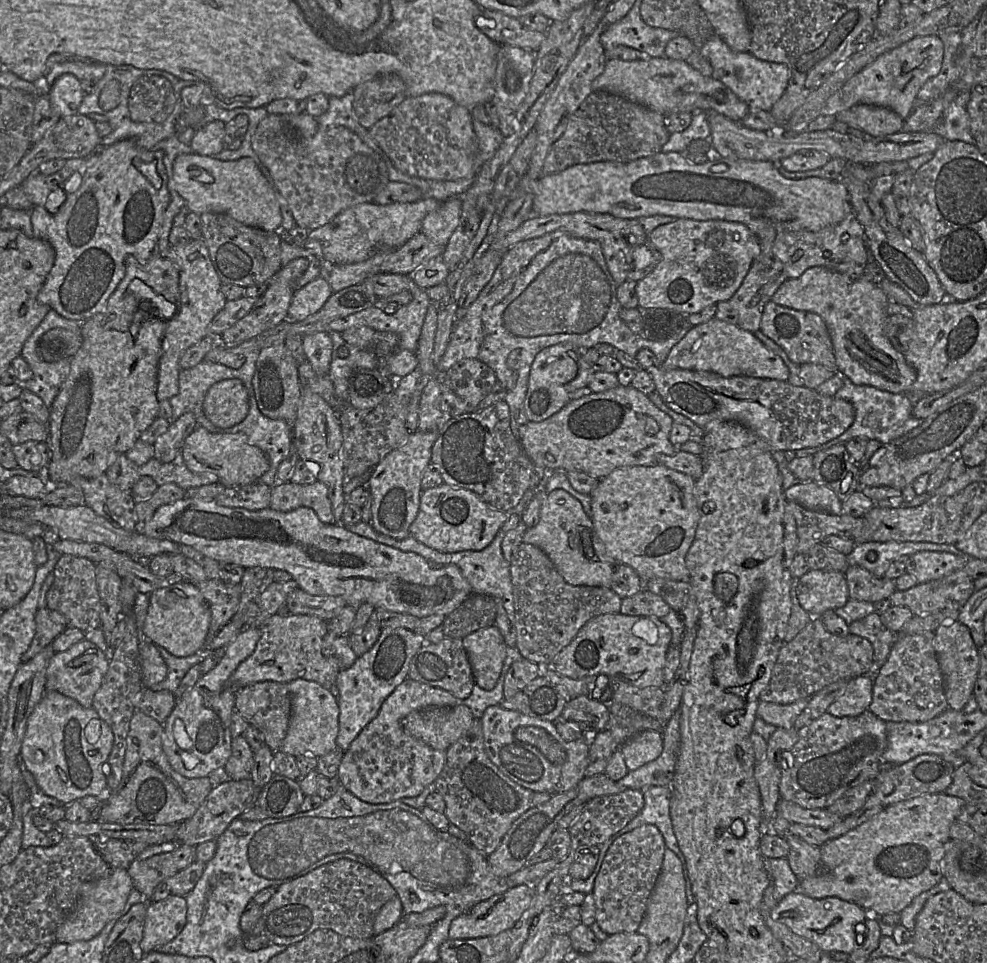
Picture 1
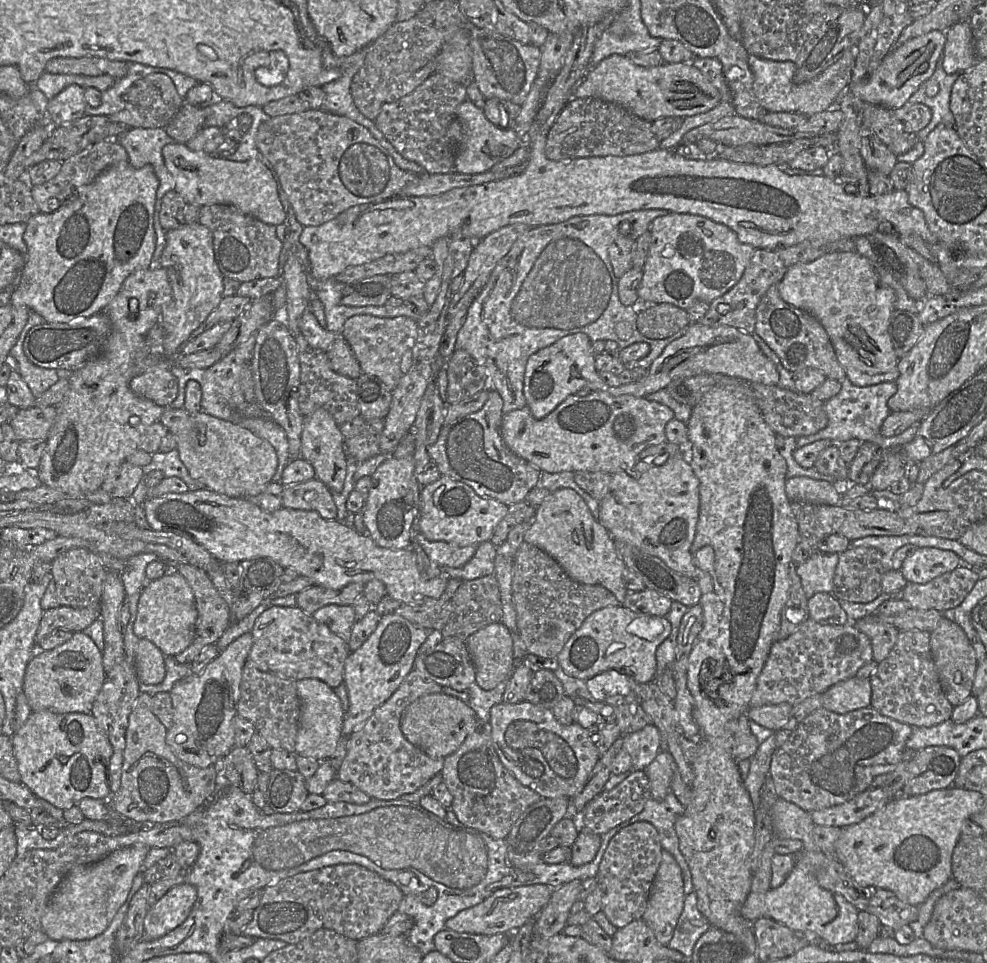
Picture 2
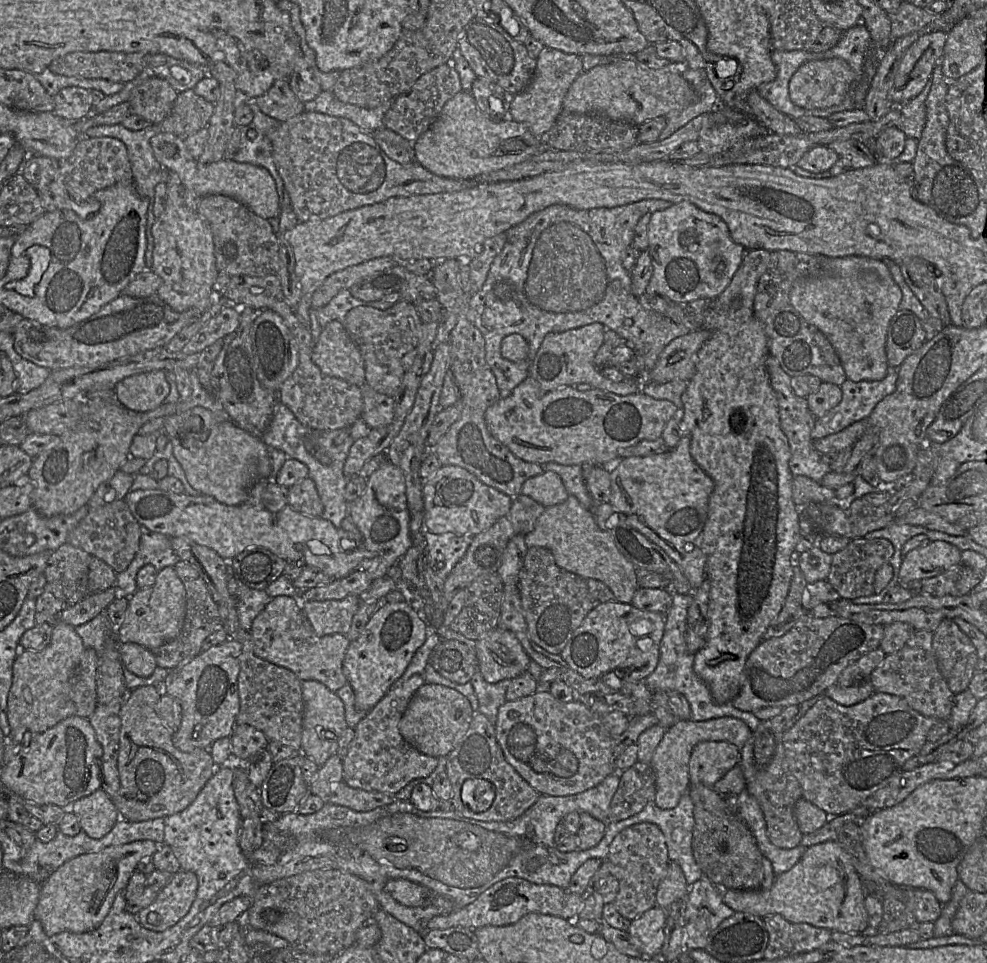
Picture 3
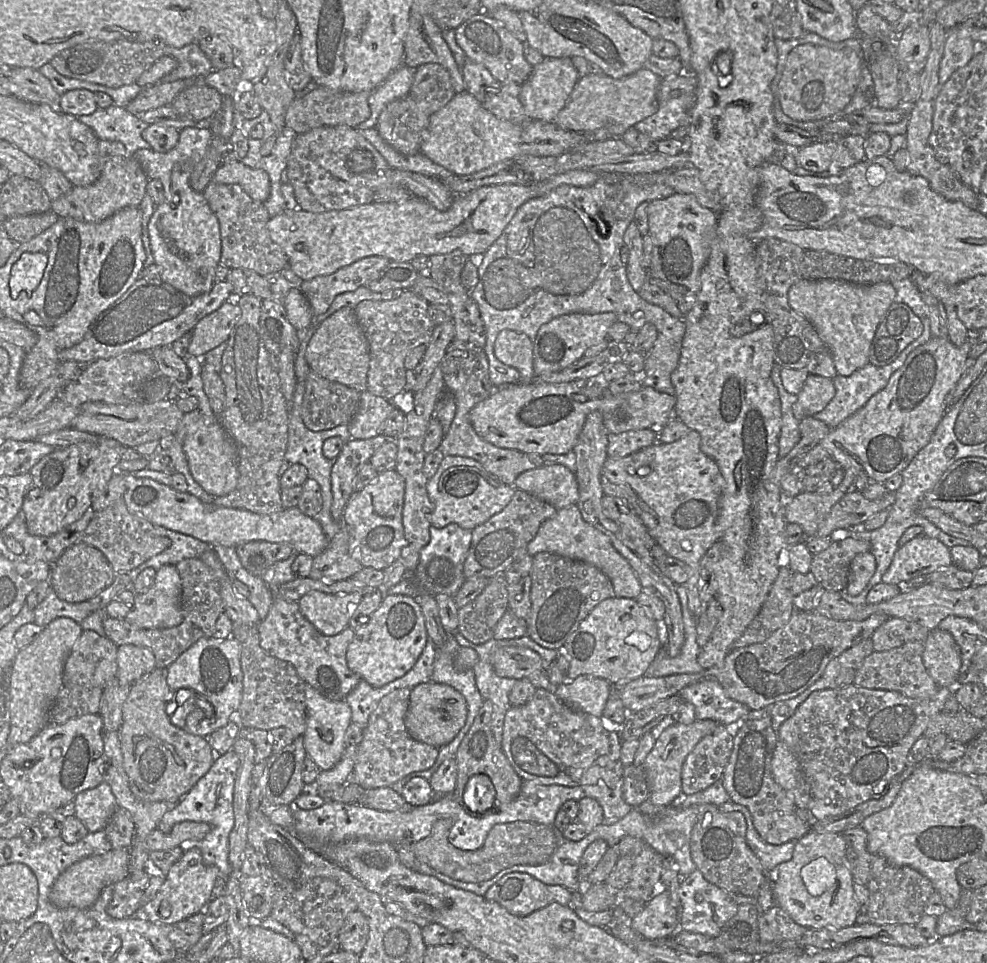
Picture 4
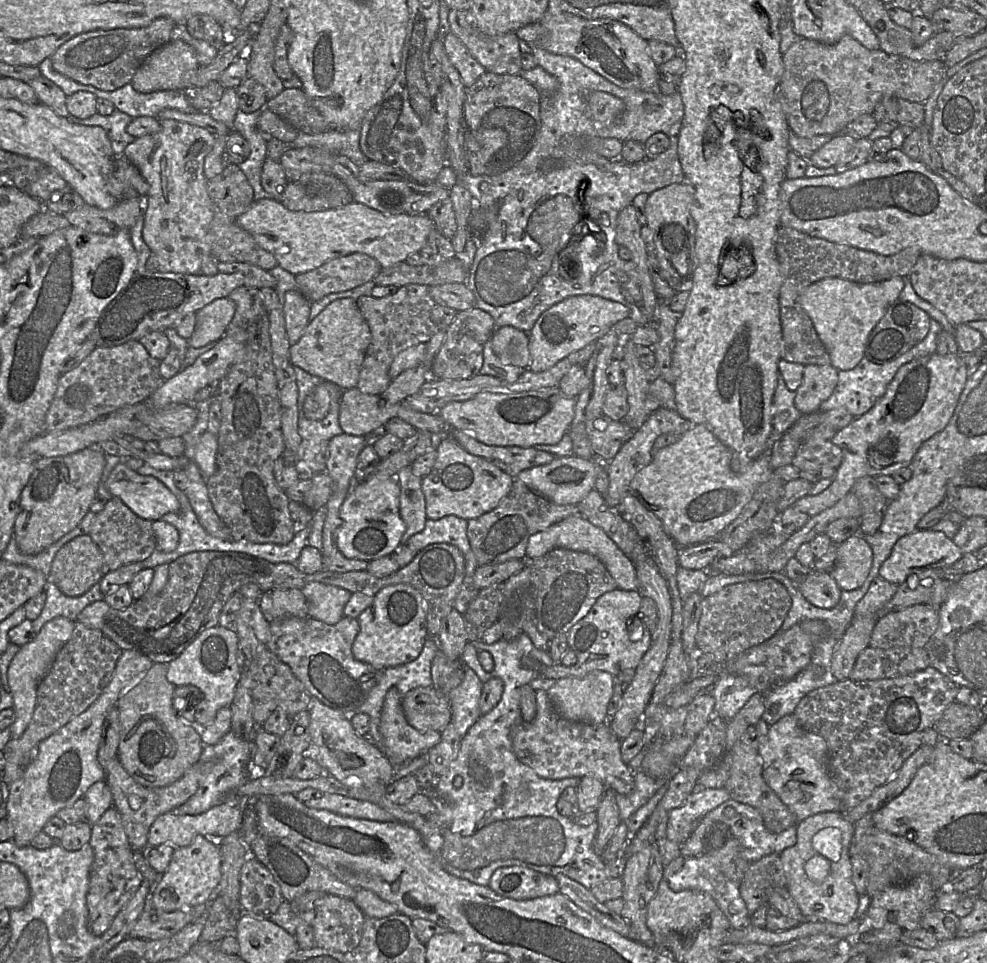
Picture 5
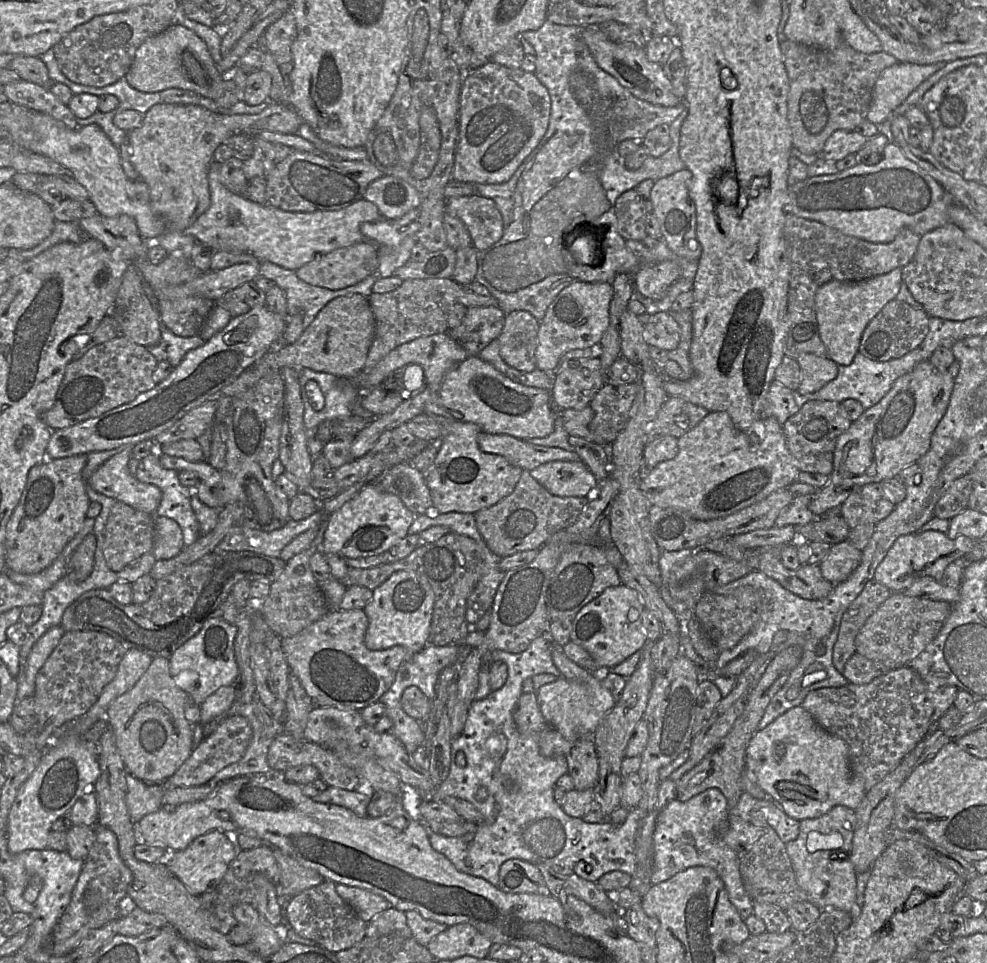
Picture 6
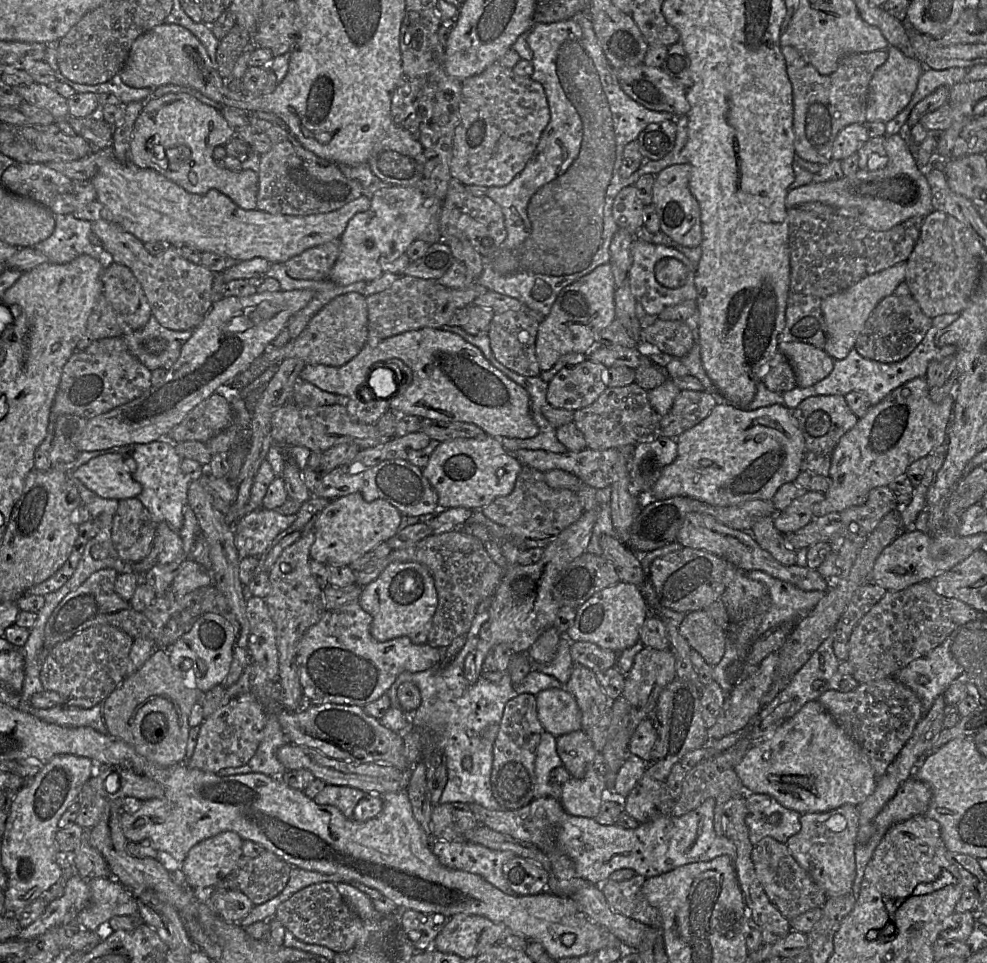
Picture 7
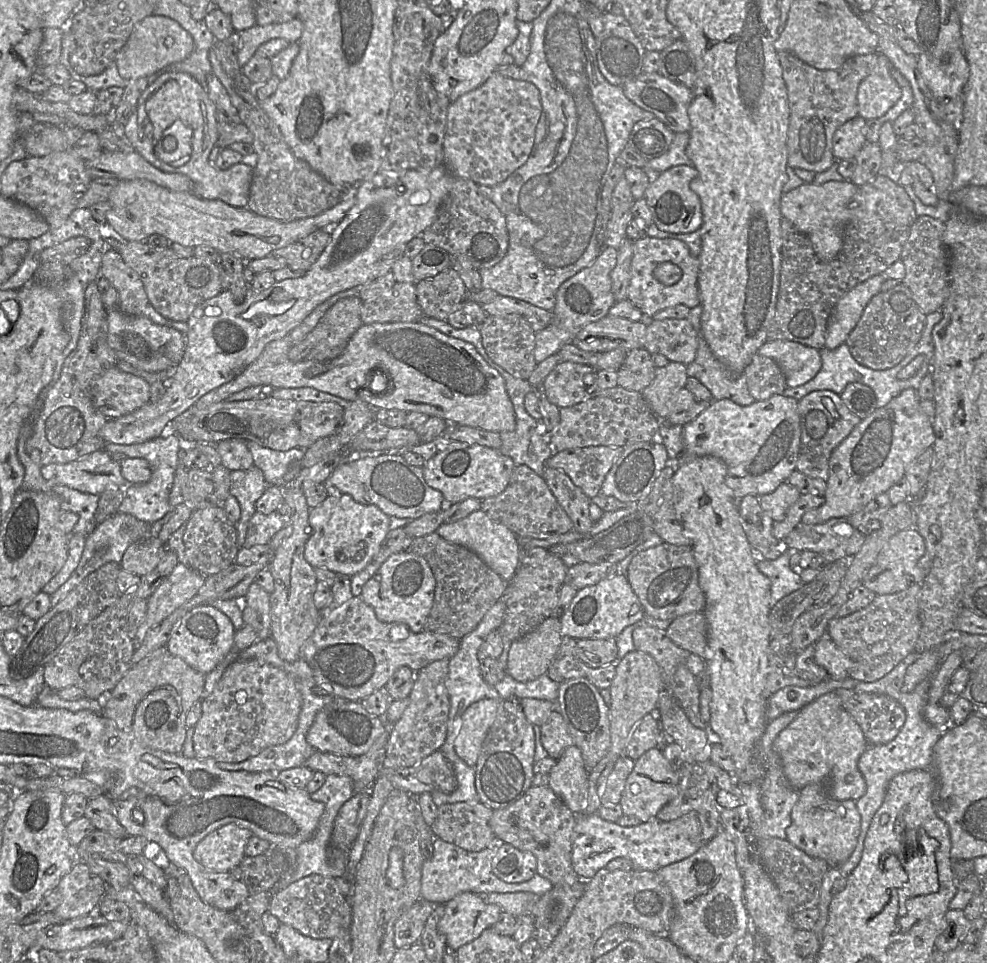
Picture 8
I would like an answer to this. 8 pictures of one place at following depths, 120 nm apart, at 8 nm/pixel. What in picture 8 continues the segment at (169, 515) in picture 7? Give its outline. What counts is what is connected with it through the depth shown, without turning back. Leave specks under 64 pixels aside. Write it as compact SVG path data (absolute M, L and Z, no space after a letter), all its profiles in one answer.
M163 432L161 436L137 444L106 444L109 453L120 452L128 458L142 458L151 467L151 477L144 484L127 484L124 488L124 499L117 513L129 514L138 520L153 524L163 518L170 510L169 495L173 487L175 472L179 464L179 452L185 443L175 432Z

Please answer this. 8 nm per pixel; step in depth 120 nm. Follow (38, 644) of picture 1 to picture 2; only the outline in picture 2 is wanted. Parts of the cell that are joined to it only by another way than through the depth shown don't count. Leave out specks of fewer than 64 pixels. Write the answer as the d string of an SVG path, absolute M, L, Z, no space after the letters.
M100 603L92 604L85 608L72 608L59 606L43 611L42 619L36 634L36 650L38 644L49 634L56 630L83 632L101 616Z

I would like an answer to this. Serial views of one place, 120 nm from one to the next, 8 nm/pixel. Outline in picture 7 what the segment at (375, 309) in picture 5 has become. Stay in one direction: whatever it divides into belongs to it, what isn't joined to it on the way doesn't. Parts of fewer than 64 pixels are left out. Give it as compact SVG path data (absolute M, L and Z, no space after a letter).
M399 275L392 286L382 292L366 297L368 311L368 340L371 347L389 337L423 328L441 329L447 325L452 314L471 306L474 300L488 290L474 282L463 289L443 286L436 280Z

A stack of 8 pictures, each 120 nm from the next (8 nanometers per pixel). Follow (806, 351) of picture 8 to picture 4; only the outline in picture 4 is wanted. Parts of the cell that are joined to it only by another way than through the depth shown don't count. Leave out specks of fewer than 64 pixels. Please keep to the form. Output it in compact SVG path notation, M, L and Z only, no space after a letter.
M809 374L797 400L793 404L793 414L799 421L822 411L835 396L833 379Z

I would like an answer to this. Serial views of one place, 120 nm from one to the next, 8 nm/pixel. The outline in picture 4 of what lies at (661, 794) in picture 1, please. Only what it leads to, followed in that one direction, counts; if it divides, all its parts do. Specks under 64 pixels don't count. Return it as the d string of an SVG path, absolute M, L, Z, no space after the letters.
M670 805L666 806L663 810L659 810L655 815L657 818L652 818L644 815L638 807L633 807L618 822L614 824L602 824L596 830L600 836L593 841L602 839L611 847L617 845L619 840L625 836L638 837L652 846L663 857L671 857L677 863L679 874L683 878L697 869L690 854L690 839L698 813L698 806L690 806L683 809L675 805Z

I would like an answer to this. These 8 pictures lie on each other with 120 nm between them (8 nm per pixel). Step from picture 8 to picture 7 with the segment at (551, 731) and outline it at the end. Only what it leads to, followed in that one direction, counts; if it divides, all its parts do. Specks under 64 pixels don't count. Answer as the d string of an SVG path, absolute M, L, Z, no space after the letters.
M583 730L556 737L556 752L570 777L581 779L587 770L599 763L599 753Z

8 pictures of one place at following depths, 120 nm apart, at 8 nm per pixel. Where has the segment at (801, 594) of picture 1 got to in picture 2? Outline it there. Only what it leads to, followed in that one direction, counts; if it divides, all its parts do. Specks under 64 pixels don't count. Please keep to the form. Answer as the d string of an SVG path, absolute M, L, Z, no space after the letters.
M815 550L804 563L796 567L807 599L818 592L832 594L838 558L838 554L825 554Z

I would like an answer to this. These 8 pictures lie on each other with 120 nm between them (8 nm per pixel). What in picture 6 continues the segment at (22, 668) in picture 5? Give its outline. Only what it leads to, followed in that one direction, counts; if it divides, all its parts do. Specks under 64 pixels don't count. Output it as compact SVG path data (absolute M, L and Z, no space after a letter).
M60 625L53 626L33 645L27 659L25 670L26 681L33 688L35 688L36 676L39 670L45 664L64 634L65 631Z

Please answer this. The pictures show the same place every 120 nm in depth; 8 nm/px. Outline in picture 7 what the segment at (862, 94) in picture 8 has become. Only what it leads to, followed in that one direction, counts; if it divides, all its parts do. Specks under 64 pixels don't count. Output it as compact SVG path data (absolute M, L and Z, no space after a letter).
M889 46L886 62L878 67L869 83L866 122L888 122L901 112L911 100L919 77L926 69L917 58L906 57L899 49Z

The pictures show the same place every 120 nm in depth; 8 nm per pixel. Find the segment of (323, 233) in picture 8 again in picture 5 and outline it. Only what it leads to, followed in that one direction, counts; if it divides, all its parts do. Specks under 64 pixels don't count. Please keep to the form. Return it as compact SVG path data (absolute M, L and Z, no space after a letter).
M355 252L332 259L311 271L296 275L298 290L311 302L328 294L351 290L371 281L382 269L372 256Z

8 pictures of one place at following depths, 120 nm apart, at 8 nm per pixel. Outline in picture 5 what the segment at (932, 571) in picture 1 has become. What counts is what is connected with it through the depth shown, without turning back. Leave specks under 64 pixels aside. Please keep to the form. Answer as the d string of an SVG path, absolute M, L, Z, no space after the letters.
M917 530L897 541L889 558L881 566L879 577L899 586L910 575L930 569L948 568L963 555L961 549L943 532Z

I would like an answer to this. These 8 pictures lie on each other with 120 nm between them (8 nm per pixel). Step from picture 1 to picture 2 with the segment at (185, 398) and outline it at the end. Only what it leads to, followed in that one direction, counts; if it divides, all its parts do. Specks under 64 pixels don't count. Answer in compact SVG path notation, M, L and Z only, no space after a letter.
M255 334L251 335L245 342L230 351L221 360L208 368L181 368L175 364L171 367L172 374L178 380L178 394L169 407L173 409L184 408L185 387L189 380L197 381L202 390L201 411L211 416L230 421L236 421L242 417L241 411L245 407L257 407L257 403L248 404L238 381L238 376L243 364L251 363L256 343Z

